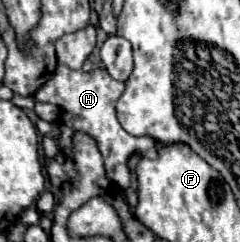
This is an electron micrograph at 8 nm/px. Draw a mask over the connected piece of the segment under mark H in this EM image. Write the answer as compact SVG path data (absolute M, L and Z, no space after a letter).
M58 65L52 79L48 79L34 95L36 101L54 103L60 107L60 121L72 129L82 129L92 135L98 143L98 149L104 157L106 175L110 181L118 183L122 189L130 187L130 169L128 159L132 153L140 153L146 157L156 157L154 139L152 137L132 137L122 129L116 119L116 101L124 91L124 83L112 79L106 69L94 69L90 73L68 69L66 65Z

